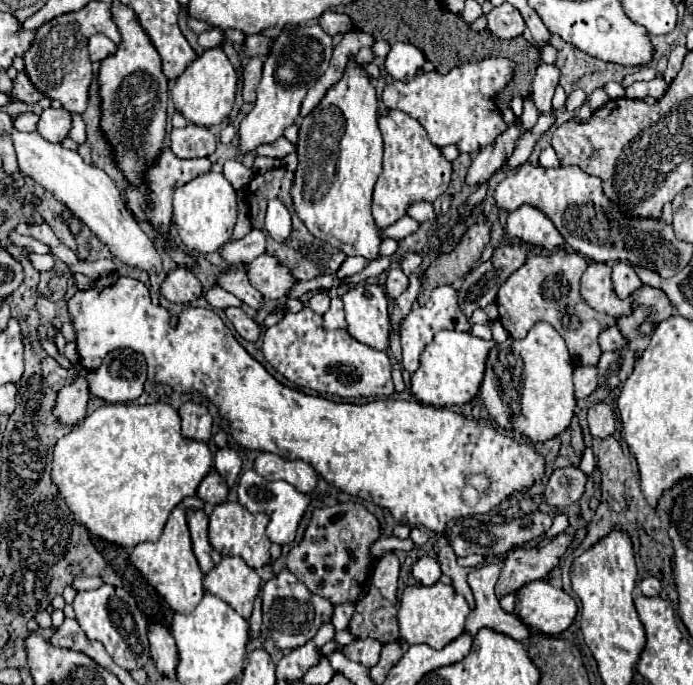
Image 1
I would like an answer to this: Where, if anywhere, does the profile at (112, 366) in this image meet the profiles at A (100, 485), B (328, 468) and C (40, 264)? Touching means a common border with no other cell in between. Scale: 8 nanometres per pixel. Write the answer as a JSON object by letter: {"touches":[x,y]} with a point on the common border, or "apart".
{"A":{"touches":[120,402]},"B":{"touches":[124,348]},"C":"apart"}

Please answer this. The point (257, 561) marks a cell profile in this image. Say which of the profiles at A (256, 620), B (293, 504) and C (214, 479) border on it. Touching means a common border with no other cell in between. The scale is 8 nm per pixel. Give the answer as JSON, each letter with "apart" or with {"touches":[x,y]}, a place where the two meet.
{"A":"apart","B":{"touches":[258,512]},"C":{"touches":[219,503]}}

